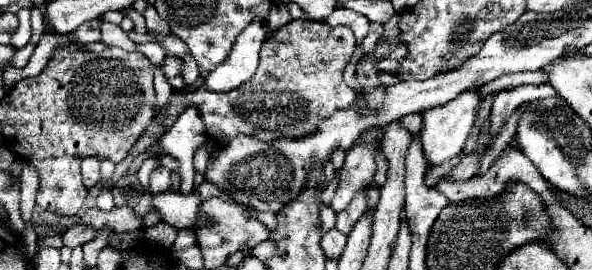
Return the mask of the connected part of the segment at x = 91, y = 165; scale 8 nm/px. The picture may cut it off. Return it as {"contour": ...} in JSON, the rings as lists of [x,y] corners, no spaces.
{"contour":[[[85,158],[83,162],[81,162],[81,174],[83,174],[83,186],[89,190],[89,188],[93,188],[99,180],[101,180],[101,176],[99,176],[99,160],[95,160],[95,158]]]}

